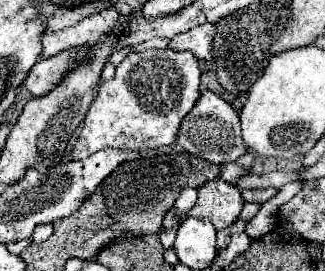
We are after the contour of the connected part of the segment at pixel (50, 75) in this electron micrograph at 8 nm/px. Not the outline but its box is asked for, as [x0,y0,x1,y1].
[24,48,86,96]

